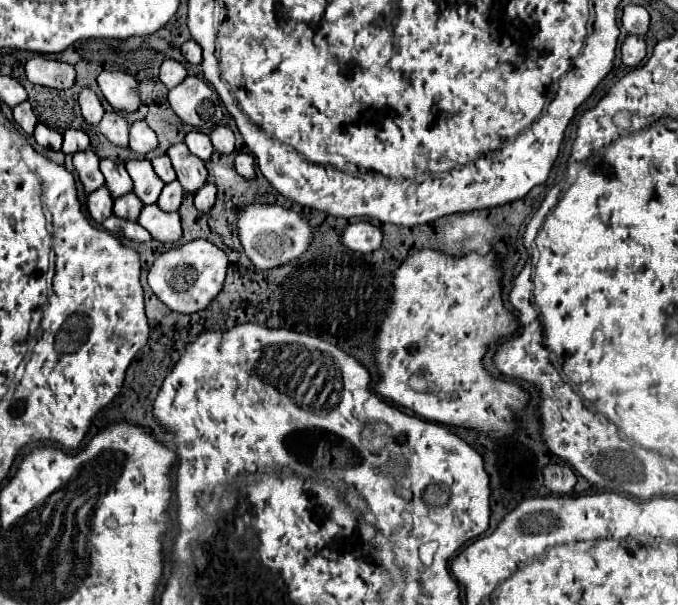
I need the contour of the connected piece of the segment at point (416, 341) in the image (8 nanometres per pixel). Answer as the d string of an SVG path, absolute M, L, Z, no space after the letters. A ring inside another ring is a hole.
M419 250L411 258L407 258L393 276L395 292L377 330L379 334L375 340L377 348L375 358L381 378L375 384L375 392L429 422L473 428L479 434L491 438L493 436L503 438L513 434L515 416L525 408L529 394L513 382L495 380L483 368L483 356L487 352L487 344L517 330L515 316L507 312L503 306L499 278L501 270L495 254L477 256L475 252L471 252L463 258L453 258L443 256L443 252L435 250ZM413 374L423 374L429 380L429 384L437 388L437 392L413 390L409 386L409 378Z

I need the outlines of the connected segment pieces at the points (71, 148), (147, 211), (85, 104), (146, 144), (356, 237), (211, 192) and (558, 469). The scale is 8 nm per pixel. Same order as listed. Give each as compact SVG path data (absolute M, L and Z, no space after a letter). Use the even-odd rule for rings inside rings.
M67 130L63 134L63 152L65 154L75 154L79 150L89 148L89 136L83 130Z
M145 204L139 220L145 230L159 242L177 242L181 238L181 218L177 212L163 212L157 204Z
M83 88L81 94L79 94L79 106L81 106L81 112L83 112L83 118L97 126L99 120L103 118L103 106L101 106L101 100L99 96L91 90L91 88Z
M139 120L139 122L131 124L131 130L129 130L129 148L135 154L141 154L141 156L157 148L157 136L147 126L145 120Z
M357 222L349 224L343 232L343 244L347 248L353 248L357 252L373 252L381 246L383 230L369 224L369 222Z
M205 184L197 194L195 194L195 206L197 210L201 212L209 212L215 204L215 198L217 198L217 188L215 184Z
M551 464L545 468L545 486L555 494L569 494L577 484L577 476L569 466Z

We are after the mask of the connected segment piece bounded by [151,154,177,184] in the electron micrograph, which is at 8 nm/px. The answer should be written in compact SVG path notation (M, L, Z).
M167 154L153 158L151 164L153 164L155 174L157 174L165 184L167 184L167 182L173 182L173 180L177 178L177 176L175 176L175 170L173 170L173 166L171 166L171 160L169 160Z

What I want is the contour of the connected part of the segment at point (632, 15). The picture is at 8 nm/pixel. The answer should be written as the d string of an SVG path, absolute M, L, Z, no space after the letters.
M625 6L621 24L629 34L645 36L645 32L649 30L649 14L643 6Z

